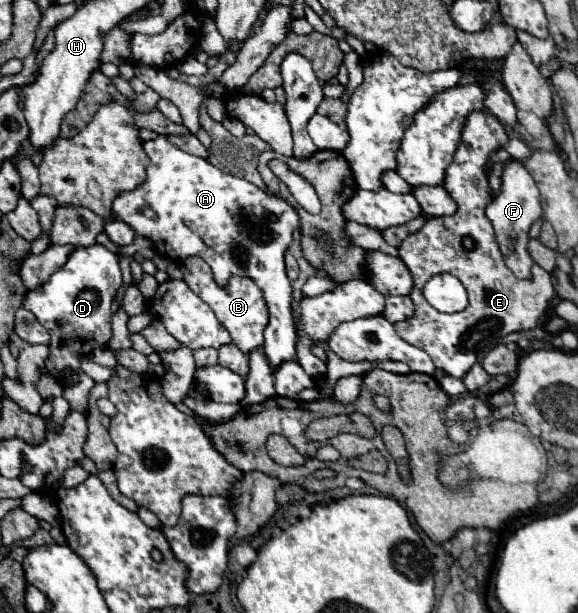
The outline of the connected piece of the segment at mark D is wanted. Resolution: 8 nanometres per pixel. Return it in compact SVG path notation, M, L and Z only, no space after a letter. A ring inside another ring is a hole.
M95 243L91 247L77 247L69 255L69 261L59 271L55 271L49 281L27 291L23 307L31 311L51 335L45 367L49 375L61 375L63 387L73 387L79 383L81 357L89 357L95 349L109 345L113 337L111 303L119 287L121 269L117 255ZM65 369L71 373L65 373Z

